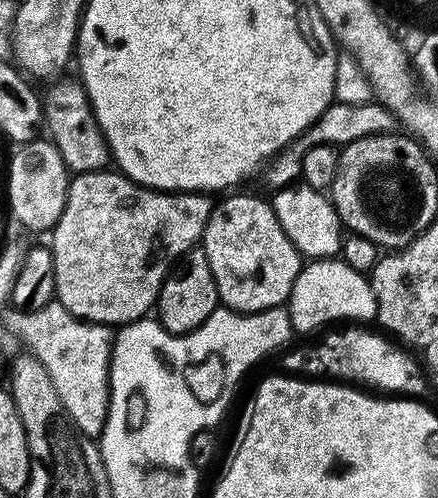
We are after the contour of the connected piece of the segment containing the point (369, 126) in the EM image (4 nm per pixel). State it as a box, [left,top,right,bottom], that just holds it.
[268,101,399,190]

